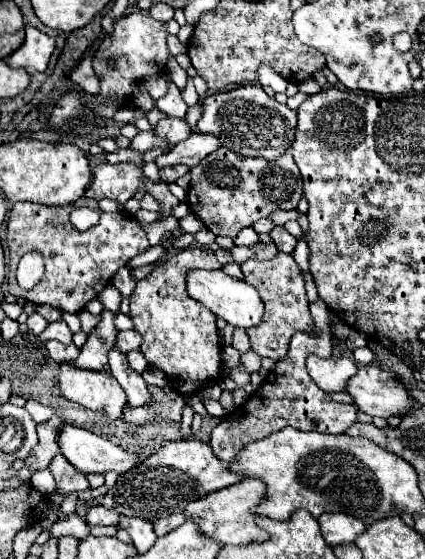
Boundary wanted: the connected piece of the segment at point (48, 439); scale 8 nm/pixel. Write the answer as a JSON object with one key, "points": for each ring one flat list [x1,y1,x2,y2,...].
{"points":[[51,417,45,423,37,425,37,433,39,433,39,443,33,447,33,451,29,453,29,457,25,459,25,467,31,471,39,471,39,469,47,469,51,459,59,453,59,445,57,445,57,433,59,427,63,425,61,419]]}

